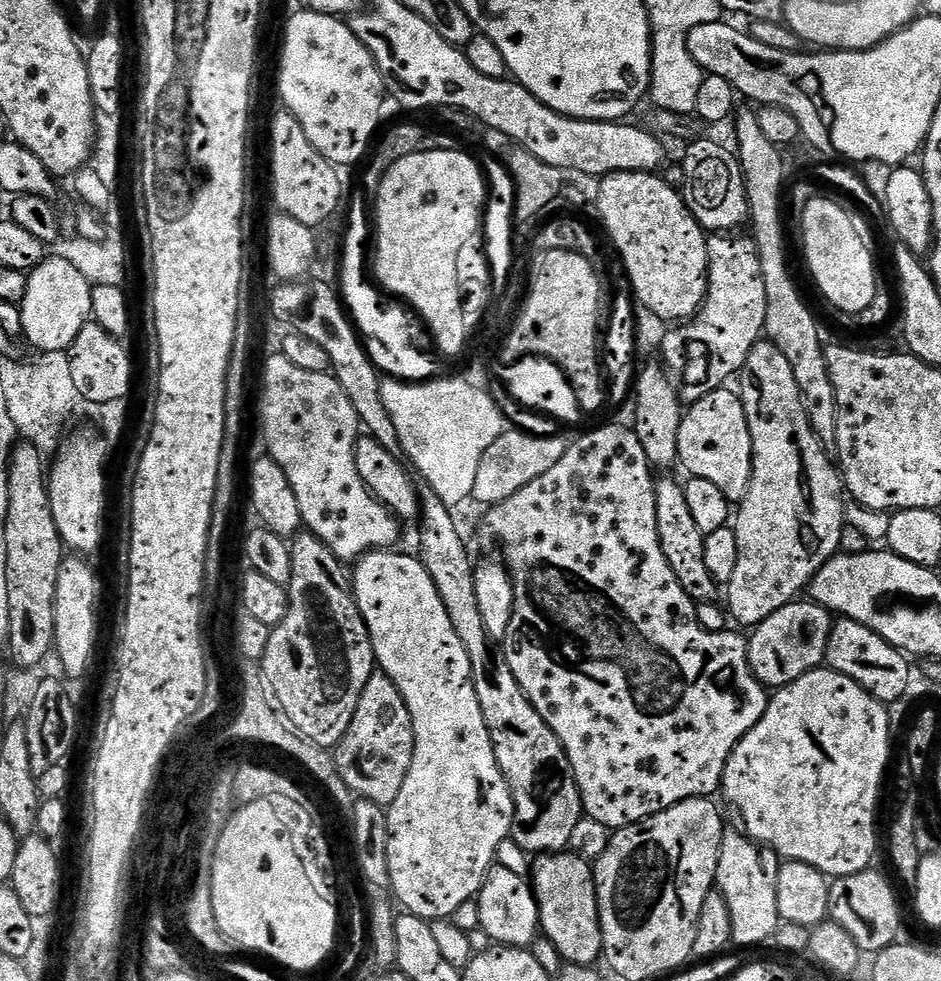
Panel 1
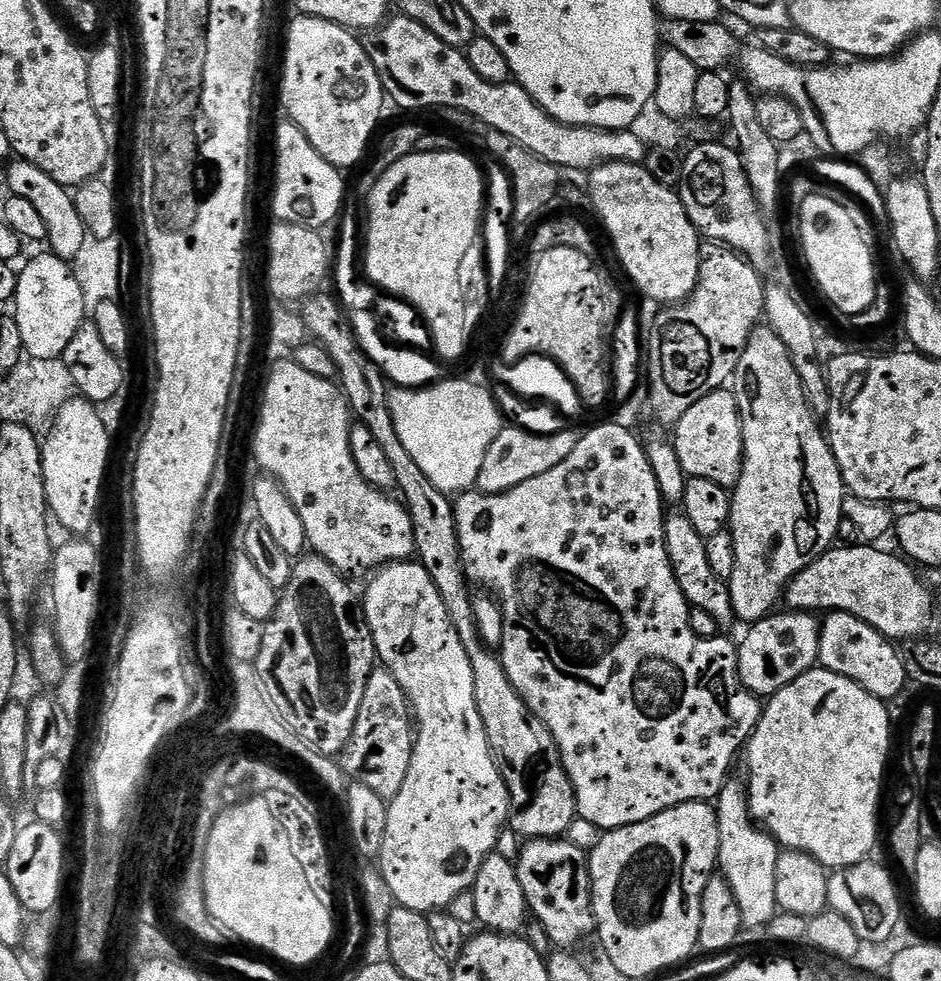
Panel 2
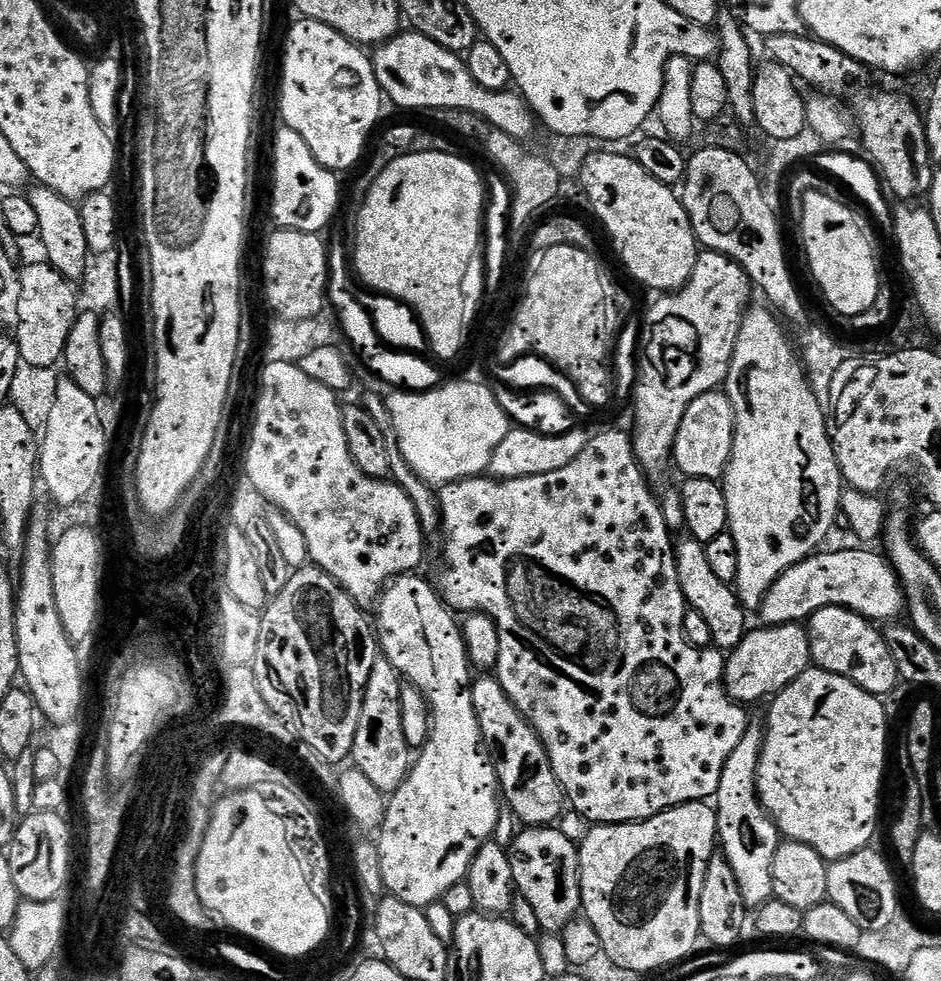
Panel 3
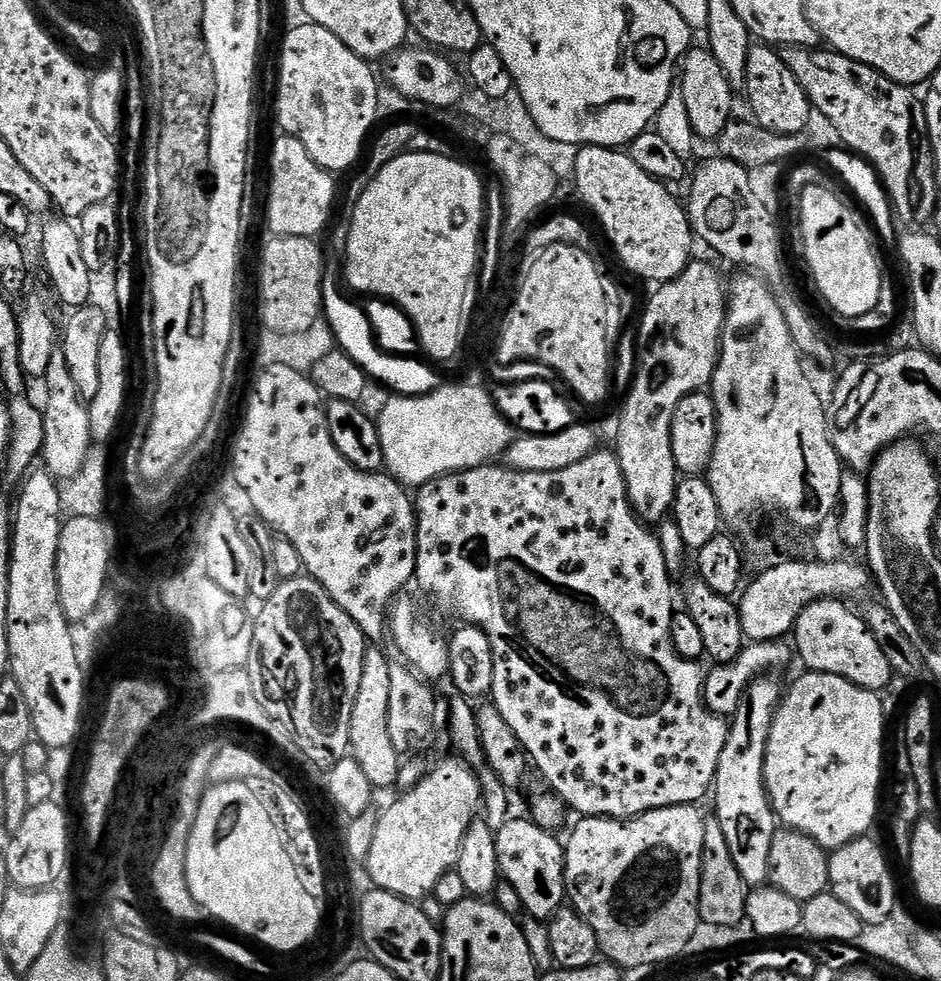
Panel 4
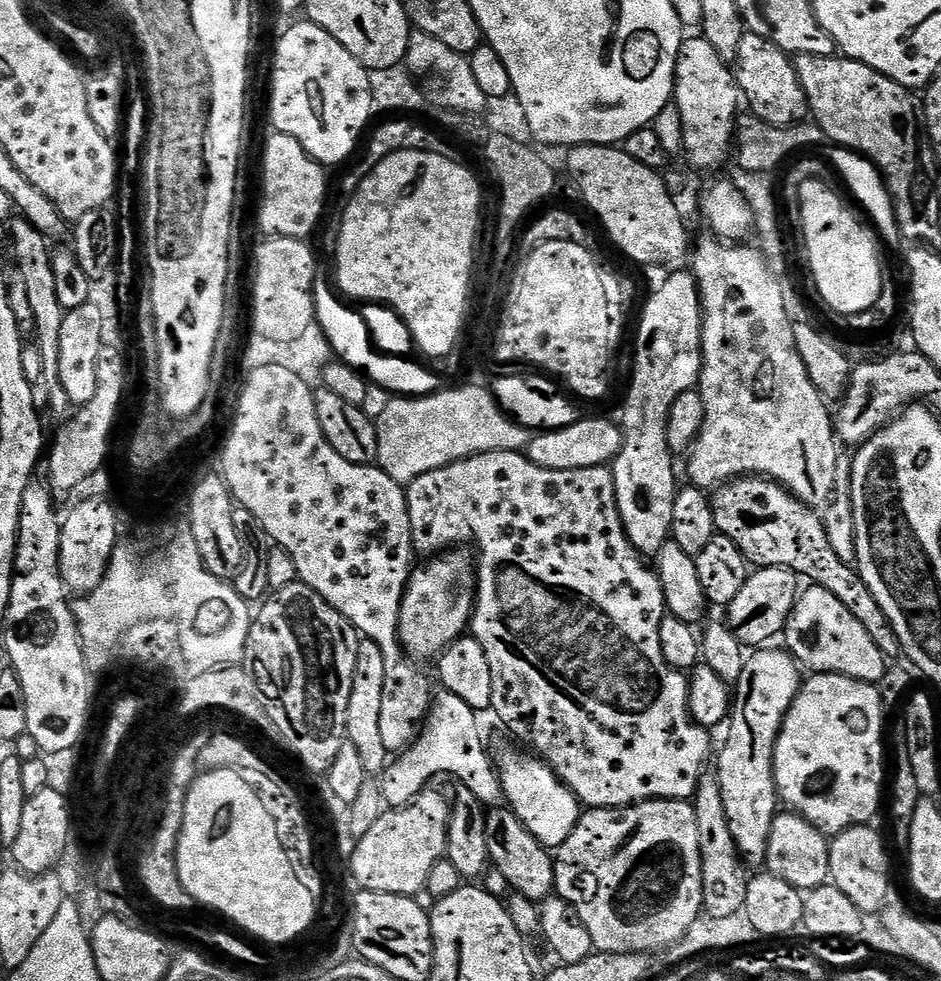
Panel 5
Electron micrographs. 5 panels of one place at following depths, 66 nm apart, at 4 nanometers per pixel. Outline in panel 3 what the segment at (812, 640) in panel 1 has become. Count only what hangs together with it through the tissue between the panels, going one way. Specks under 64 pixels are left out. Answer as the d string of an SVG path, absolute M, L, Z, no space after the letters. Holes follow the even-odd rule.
M803 623L782 626L756 626L747 632L724 662L724 689L737 704L753 706L759 700L774 698L794 678L798 678L812 664L810 638Z

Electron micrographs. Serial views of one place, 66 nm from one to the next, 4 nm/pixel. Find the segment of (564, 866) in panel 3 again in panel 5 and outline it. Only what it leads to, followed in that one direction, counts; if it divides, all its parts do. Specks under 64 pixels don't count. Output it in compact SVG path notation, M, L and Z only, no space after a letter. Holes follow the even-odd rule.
M507 807L491 809L485 815L486 844L491 867L502 873L502 878L510 882L513 893L524 895L527 899L541 902L553 895L556 886L556 865L549 849L526 830L526 826Z

